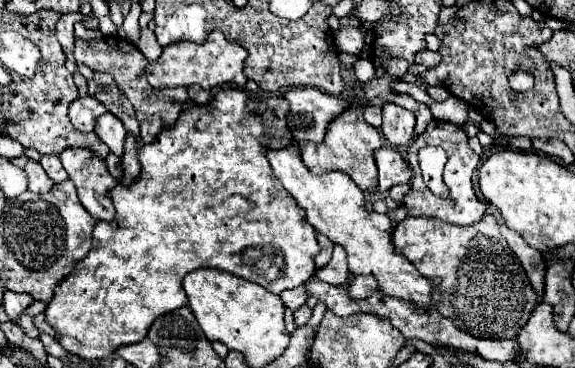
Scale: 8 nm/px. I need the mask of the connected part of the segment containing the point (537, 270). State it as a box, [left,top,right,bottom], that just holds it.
[488,205,546,299]

